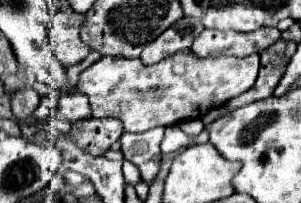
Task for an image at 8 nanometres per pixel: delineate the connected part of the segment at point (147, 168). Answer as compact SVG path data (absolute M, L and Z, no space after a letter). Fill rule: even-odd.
M157 126L147 132L135 132L135 134L125 132L119 138L125 160L133 162L139 168L141 180L147 184L153 184L159 172L159 162L161 162L159 144L163 140L163 132L165 128Z

